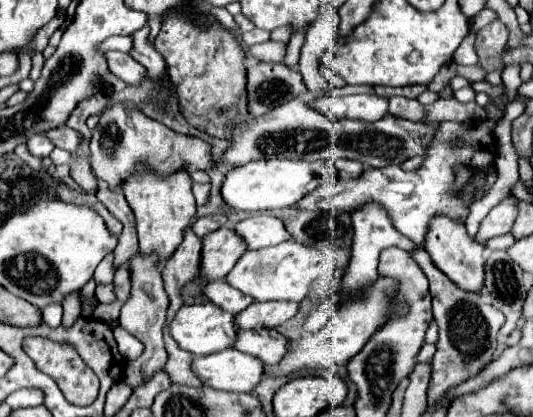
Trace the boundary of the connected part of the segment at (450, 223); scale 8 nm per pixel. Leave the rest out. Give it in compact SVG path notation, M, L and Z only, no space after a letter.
M437 216L435 220L431 220L431 224L427 228L423 248L427 250L427 254L431 256L435 266L441 272L445 272L455 284L459 284L459 288L471 290L471 292L481 292L481 288L483 288L483 264L485 264L483 246L467 234L465 224L459 224L457 220L451 220L449 216Z

